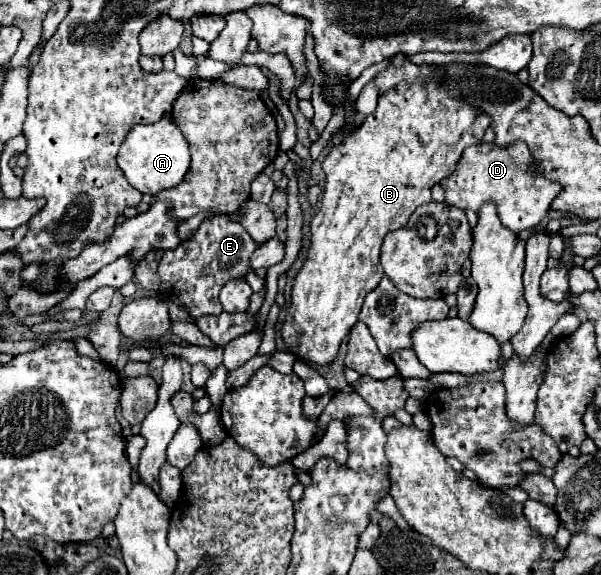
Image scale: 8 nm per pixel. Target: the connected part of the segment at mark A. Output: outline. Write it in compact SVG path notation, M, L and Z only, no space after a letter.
M162 118L156 124L138 124L130 130L118 152L118 166L136 190L152 196L160 190L174 188L184 180L190 168L190 144L170 118Z

